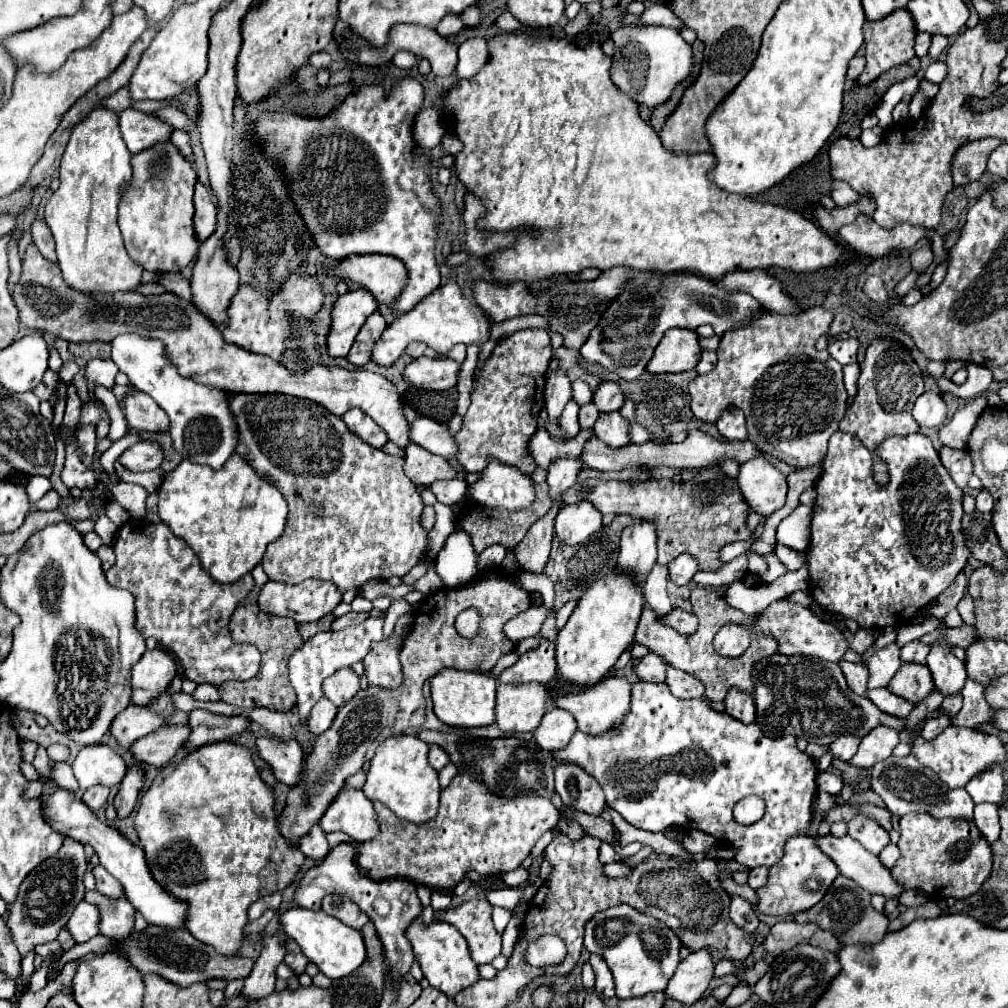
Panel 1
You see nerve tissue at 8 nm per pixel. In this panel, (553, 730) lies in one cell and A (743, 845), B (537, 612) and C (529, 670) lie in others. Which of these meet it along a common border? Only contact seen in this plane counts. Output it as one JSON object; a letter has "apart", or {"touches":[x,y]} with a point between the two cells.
{"A":{"touches":[565,745]},"B":"apart","C":"apart"}

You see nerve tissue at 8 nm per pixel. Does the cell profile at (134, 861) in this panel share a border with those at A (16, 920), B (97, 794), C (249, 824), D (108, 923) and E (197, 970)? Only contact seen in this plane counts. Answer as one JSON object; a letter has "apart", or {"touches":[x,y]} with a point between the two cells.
{"A":{"touches":[74,839]},"B":{"touches":[87,805]},"C":{"touches":[162,887]},"D":{"touches":[130,903]},"E":{"touches":[164,926]}}

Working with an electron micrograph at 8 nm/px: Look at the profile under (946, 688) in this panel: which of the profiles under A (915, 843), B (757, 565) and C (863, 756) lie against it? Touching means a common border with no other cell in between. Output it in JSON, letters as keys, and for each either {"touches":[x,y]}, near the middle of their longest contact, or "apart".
{"A":"apart","B":"apart","C":"apart"}

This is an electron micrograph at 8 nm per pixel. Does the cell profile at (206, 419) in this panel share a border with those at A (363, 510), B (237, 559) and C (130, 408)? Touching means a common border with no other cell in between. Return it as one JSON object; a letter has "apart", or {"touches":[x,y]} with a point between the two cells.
{"A":{"touches":[236,423]},"B":{"touches":[208,466]},"C":{"touches":[157,404]}}

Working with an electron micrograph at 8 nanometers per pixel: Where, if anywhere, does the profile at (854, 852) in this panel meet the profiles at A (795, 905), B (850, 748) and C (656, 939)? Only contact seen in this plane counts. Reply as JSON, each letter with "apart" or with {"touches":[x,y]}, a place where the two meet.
{"A":{"touches":[826,855]},"B":"apart","C":"apart"}

